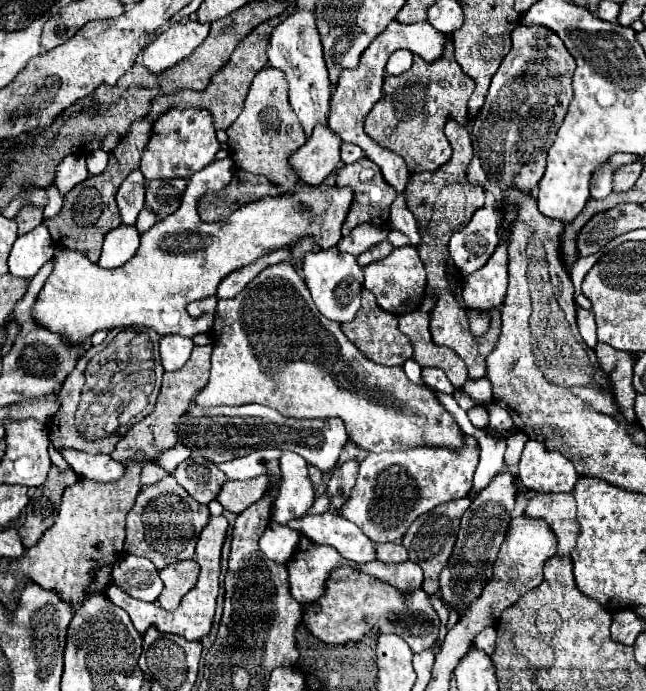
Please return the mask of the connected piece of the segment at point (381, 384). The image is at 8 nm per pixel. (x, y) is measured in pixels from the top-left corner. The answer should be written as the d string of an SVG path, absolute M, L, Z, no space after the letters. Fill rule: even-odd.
M289 262L267 266L235 298L219 300L211 338L211 378L197 394L195 406L213 408L255 402L291 418L339 416L345 422L351 440L367 452L401 450L413 444L461 448L463 432L457 428L457 422L439 404L433 392L407 380L401 366L375 364L365 354L361 354L359 348L351 344L349 338L341 332L339 324L325 320L325 316L317 312L307 284Z

